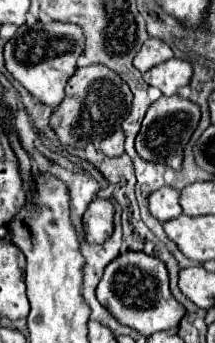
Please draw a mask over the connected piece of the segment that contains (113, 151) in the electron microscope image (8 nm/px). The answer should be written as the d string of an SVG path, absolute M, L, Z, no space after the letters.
M118 129L114 135L106 137L106 139L102 141L100 149L102 149L102 153L108 155L108 157L118 157L118 155L122 155L122 153L124 153L124 133L122 133L122 129Z

